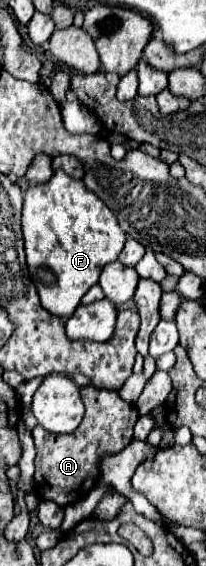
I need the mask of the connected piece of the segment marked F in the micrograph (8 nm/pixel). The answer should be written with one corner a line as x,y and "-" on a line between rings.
64,170
54,172
48,182
32,184
28,188
22,210
22,236
28,272
38,290
40,302
50,314
60,318
70,318
74,314
82,296
98,282
102,268
118,258
126,242
126,234
118,226
112,210
94,192
90,192
82,180
68,176

